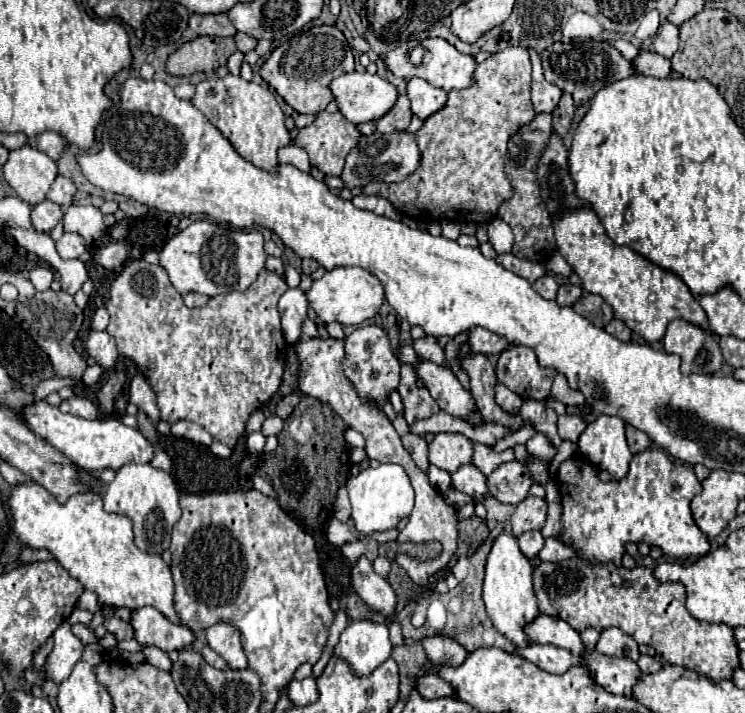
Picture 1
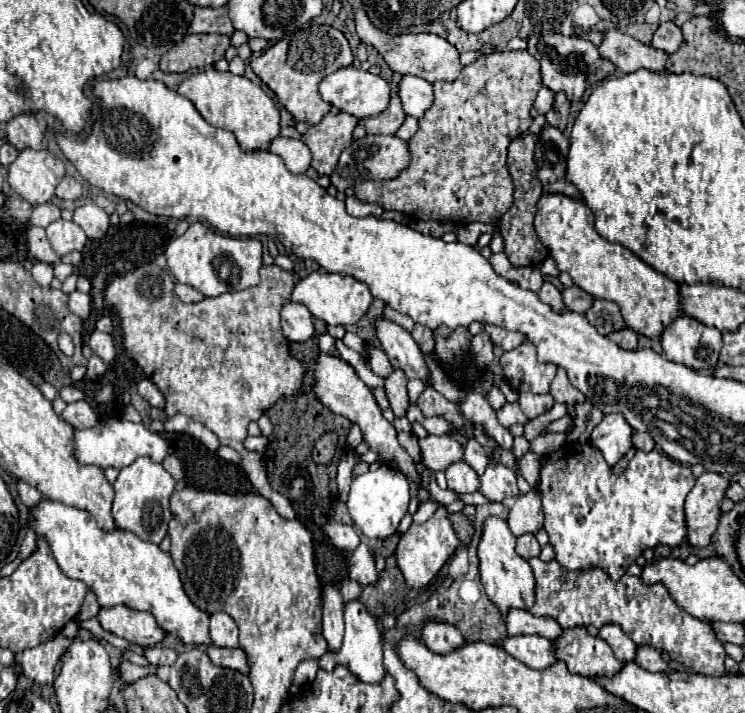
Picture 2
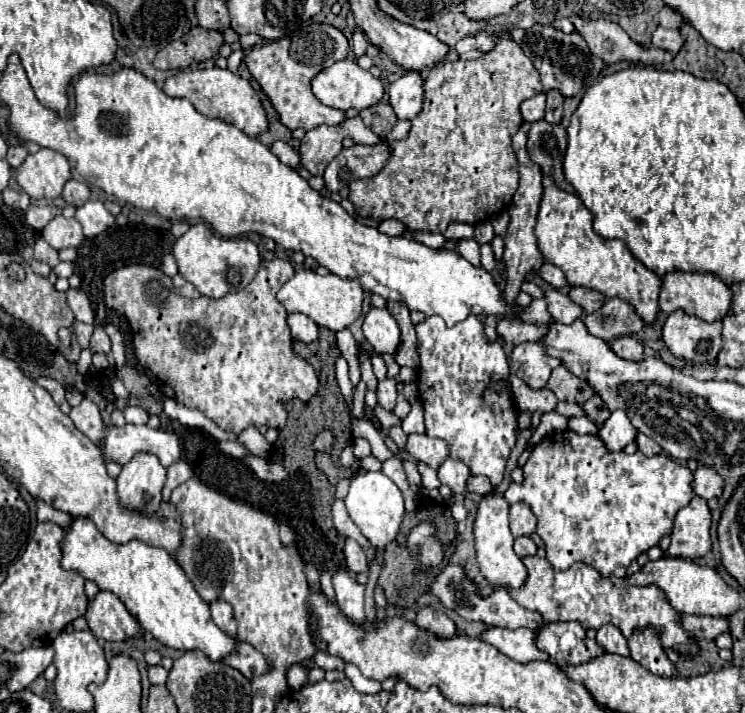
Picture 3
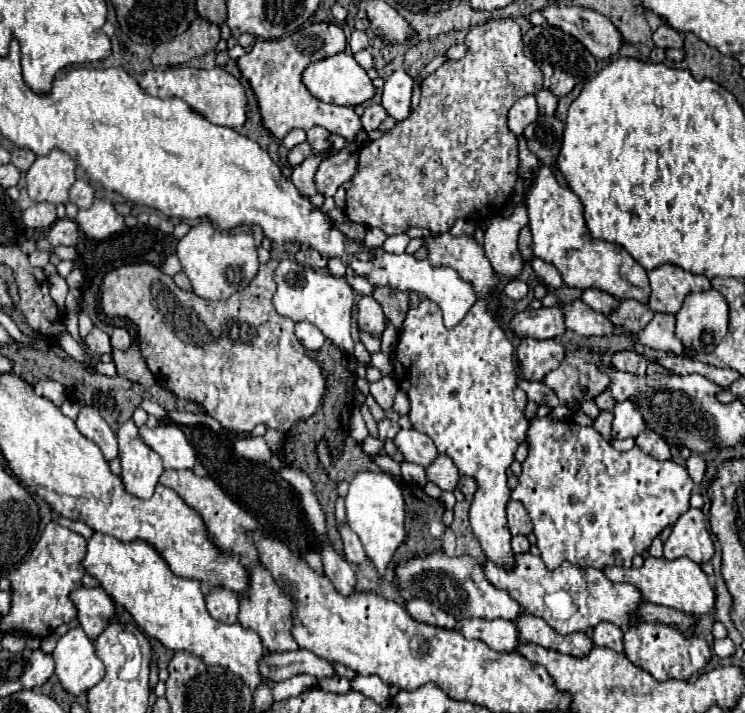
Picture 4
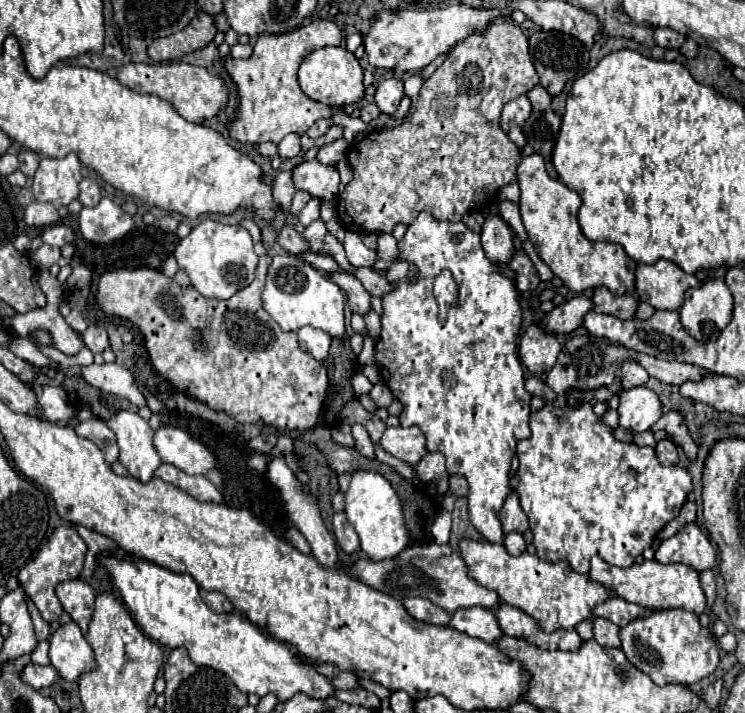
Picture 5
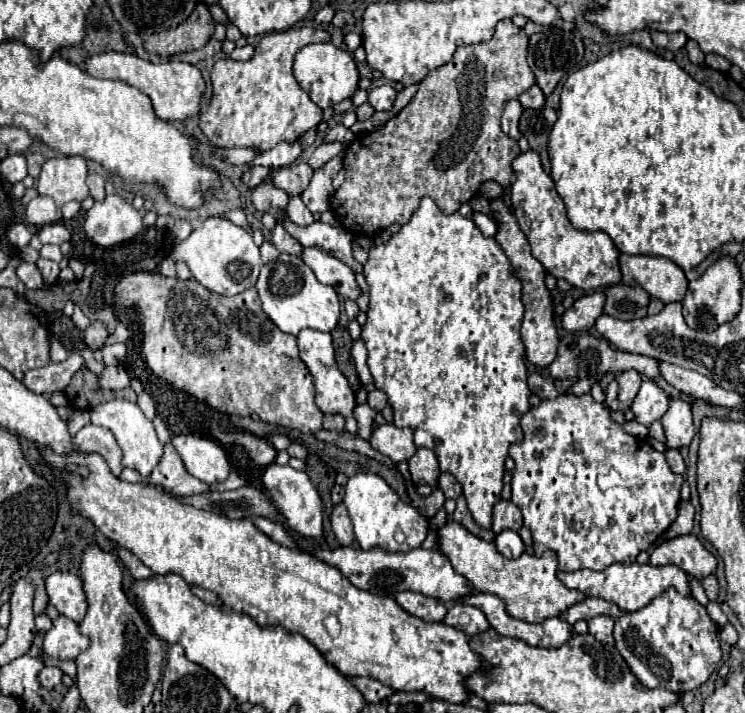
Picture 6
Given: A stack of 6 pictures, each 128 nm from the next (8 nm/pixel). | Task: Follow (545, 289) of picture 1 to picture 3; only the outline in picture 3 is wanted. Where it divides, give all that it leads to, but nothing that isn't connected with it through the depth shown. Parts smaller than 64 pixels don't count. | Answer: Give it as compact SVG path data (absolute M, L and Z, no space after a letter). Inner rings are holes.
M548 290L544 292L544 300L548 304L548 312L552 314L554 320L558 320L560 324L572 324L576 318L582 316L580 306L576 306L566 294L562 294L560 290Z

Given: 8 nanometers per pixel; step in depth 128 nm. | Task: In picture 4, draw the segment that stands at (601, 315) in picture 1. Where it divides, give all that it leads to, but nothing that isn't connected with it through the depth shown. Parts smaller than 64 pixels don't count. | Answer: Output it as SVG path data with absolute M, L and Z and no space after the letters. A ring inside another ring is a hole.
M620 300L620 306L608 316L608 320L614 326L622 326L630 332L640 332L652 320L652 316L654 312L646 304L640 304L638 300Z

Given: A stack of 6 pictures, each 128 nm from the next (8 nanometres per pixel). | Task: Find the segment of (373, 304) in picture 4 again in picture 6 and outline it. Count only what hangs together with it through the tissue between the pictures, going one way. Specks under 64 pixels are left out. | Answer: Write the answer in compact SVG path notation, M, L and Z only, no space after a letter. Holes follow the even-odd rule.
M304 248L302 260L312 268L312 272L316 274L316 278L322 284L336 286L336 292L342 298L358 300L358 296L362 294L360 286L356 284L354 272L344 262L340 262L338 258L326 254L318 248Z

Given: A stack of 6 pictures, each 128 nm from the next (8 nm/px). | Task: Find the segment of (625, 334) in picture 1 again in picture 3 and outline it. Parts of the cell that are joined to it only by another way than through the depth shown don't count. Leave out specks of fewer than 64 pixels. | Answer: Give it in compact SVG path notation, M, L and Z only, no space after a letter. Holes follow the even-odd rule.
M618 336L612 342L612 350L620 358L626 358L626 360L632 360L632 362L642 360L642 344L640 344L640 340L636 340L632 336Z

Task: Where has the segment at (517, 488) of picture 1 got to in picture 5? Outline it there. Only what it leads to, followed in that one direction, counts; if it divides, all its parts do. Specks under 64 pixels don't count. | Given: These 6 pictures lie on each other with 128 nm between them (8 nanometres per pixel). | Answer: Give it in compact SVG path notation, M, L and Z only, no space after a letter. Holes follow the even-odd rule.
M450 476L450 494L454 494L454 496L468 494L468 482L464 480L464 476Z

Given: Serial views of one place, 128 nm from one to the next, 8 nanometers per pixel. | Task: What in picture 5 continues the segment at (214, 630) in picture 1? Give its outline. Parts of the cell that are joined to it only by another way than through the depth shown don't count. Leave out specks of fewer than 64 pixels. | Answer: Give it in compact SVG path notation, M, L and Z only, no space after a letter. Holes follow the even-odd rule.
M200 588L200 596L208 604L208 608L212 608L212 612L234 612L232 602L222 592L210 592Z

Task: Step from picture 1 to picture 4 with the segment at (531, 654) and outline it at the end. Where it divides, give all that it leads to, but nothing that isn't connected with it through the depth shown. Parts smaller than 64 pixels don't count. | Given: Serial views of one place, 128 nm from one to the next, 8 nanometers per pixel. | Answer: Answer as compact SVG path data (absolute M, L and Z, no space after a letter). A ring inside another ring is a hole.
M468 618L468 620L462 620L460 630L466 638L482 640L496 652L516 652L516 648L520 646L516 624L512 624L510 620Z

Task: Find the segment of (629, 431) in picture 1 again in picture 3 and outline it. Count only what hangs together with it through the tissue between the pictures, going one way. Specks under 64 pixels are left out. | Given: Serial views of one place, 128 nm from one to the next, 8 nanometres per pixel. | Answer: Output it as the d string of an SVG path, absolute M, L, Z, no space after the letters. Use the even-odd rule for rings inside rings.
M638 434L638 436L636 436L636 444L638 444L638 450L640 450L642 454L646 454L646 456L656 456L656 454L662 452L662 448L660 448L652 438L648 438L648 436L644 436L644 434Z

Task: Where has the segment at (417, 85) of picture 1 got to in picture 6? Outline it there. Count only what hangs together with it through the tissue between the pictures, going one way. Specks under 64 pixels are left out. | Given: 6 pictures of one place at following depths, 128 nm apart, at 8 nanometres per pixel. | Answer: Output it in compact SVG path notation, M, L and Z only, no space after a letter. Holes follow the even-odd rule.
M382 84L378 88L372 88L370 90L370 96L368 96L368 102L374 106L374 110L392 110L394 106L394 100L396 100L396 88L392 84Z

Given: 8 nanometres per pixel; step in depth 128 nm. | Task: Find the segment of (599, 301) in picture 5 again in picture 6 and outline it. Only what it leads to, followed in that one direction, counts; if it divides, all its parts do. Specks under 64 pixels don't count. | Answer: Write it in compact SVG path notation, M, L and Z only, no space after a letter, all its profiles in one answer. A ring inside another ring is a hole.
M618 284L618 286L608 286L604 292L606 292L604 314L610 314L612 318L620 320L636 320L646 316L650 296L644 288Z

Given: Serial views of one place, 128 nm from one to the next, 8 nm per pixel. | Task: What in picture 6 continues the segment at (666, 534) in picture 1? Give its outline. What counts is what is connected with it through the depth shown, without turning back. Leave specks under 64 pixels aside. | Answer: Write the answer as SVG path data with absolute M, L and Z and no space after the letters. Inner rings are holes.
M560 394L554 400L542 400L540 406L530 408L524 416L522 416L522 430L524 430L524 440L520 444L512 444L510 446L510 456L516 462L516 468L512 472L512 502L522 510L524 514L524 524L530 528L532 532L532 540L534 540L534 554L542 556L546 550L552 550L558 554L558 566L562 572L576 572L582 568L590 568L590 570L606 570L610 564L620 562L620 564L632 564L636 560L636 556L642 550L648 550L658 536L664 534L664 530L668 530L668 526L676 520L678 514L678 502L680 502L680 488L684 484L684 476L682 474L674 474L662 452L654 450L650 444L646 444L646 440L634 438L630 434L626 434L622 430L620 424L616 424L606 406L596 402L590 394L584 396L574 396L574 394ZM560 464L570 464L570 474L562 474L560 472Z

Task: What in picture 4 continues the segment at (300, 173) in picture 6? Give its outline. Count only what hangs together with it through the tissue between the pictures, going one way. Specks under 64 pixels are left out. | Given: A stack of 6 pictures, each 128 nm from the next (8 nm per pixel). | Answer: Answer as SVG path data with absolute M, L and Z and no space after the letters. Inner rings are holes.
M350 144L346 148L342 148L340 152L336 152L334 156L322 160L322 164L318 166L318 172L316 172L316 188L320 194L324 196L334 196L336 190L352 180L352 176L356 174L358 170L358 146L356 144Z

